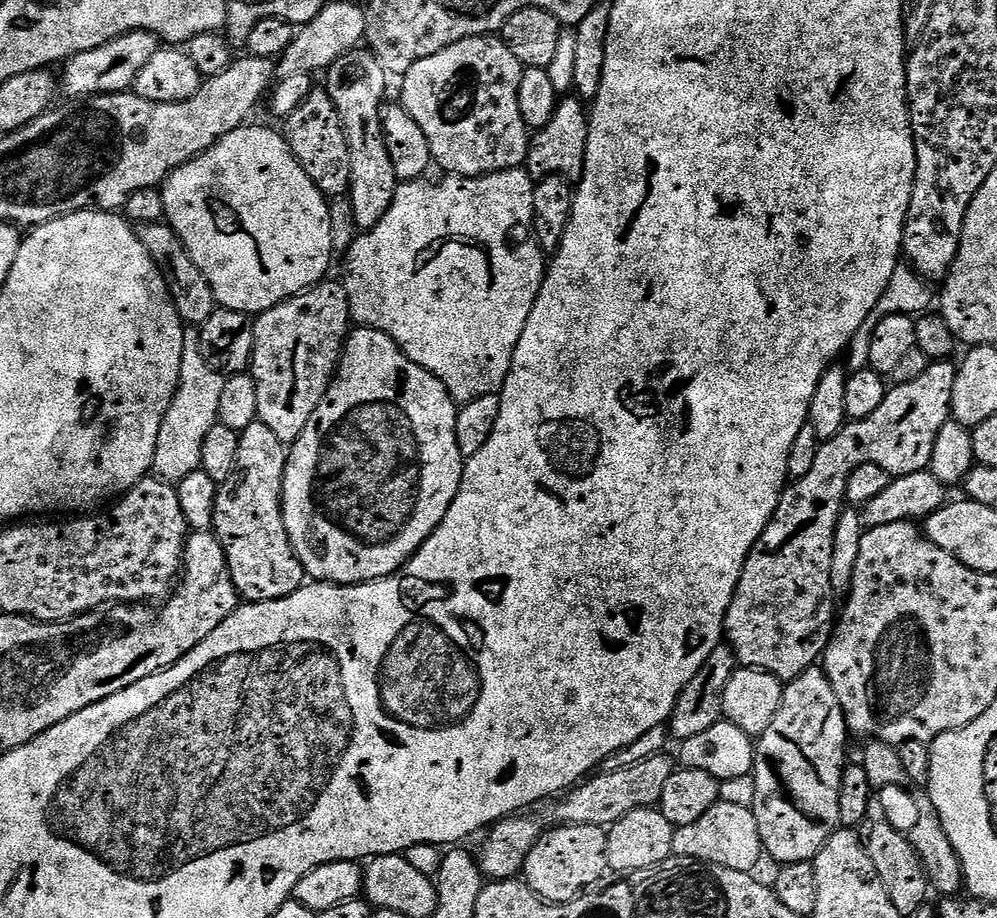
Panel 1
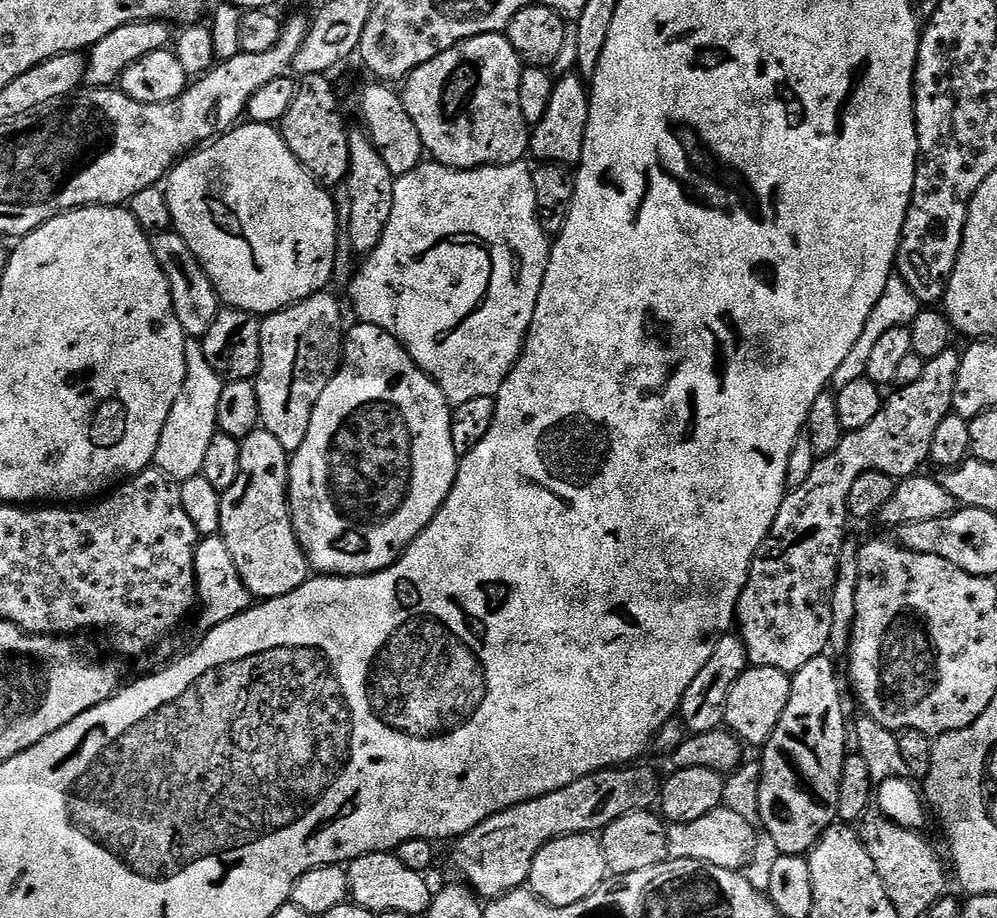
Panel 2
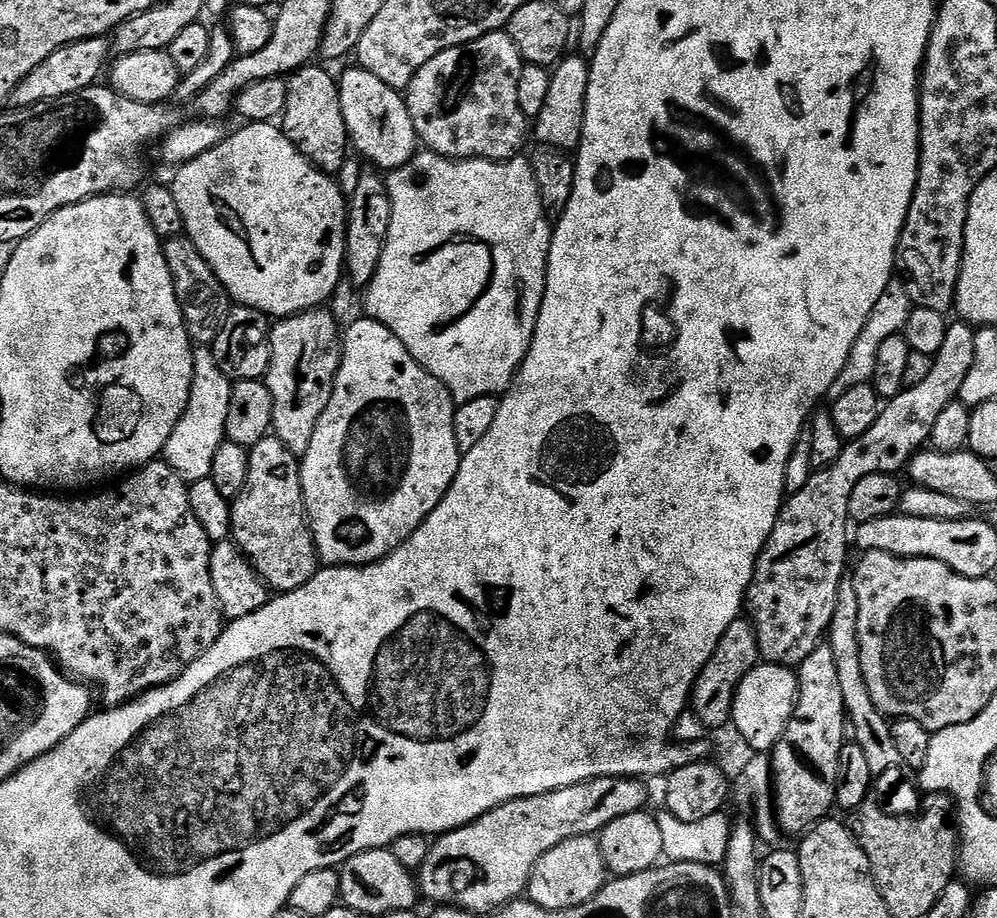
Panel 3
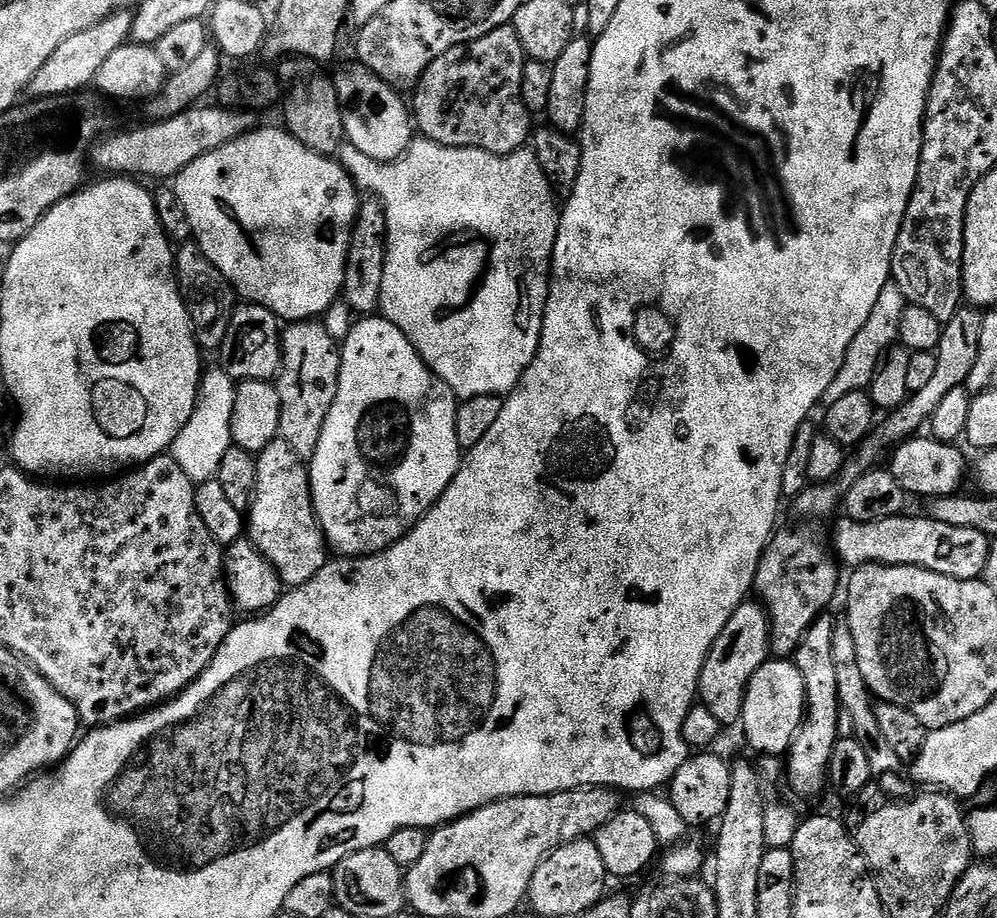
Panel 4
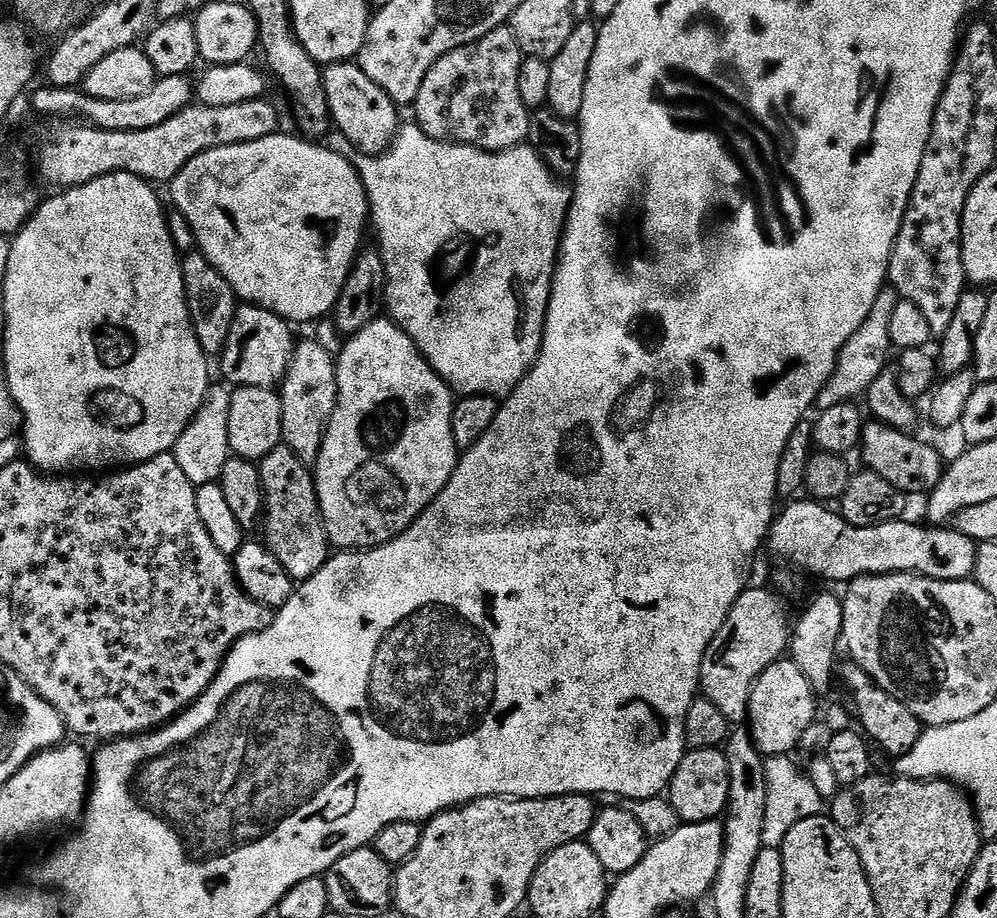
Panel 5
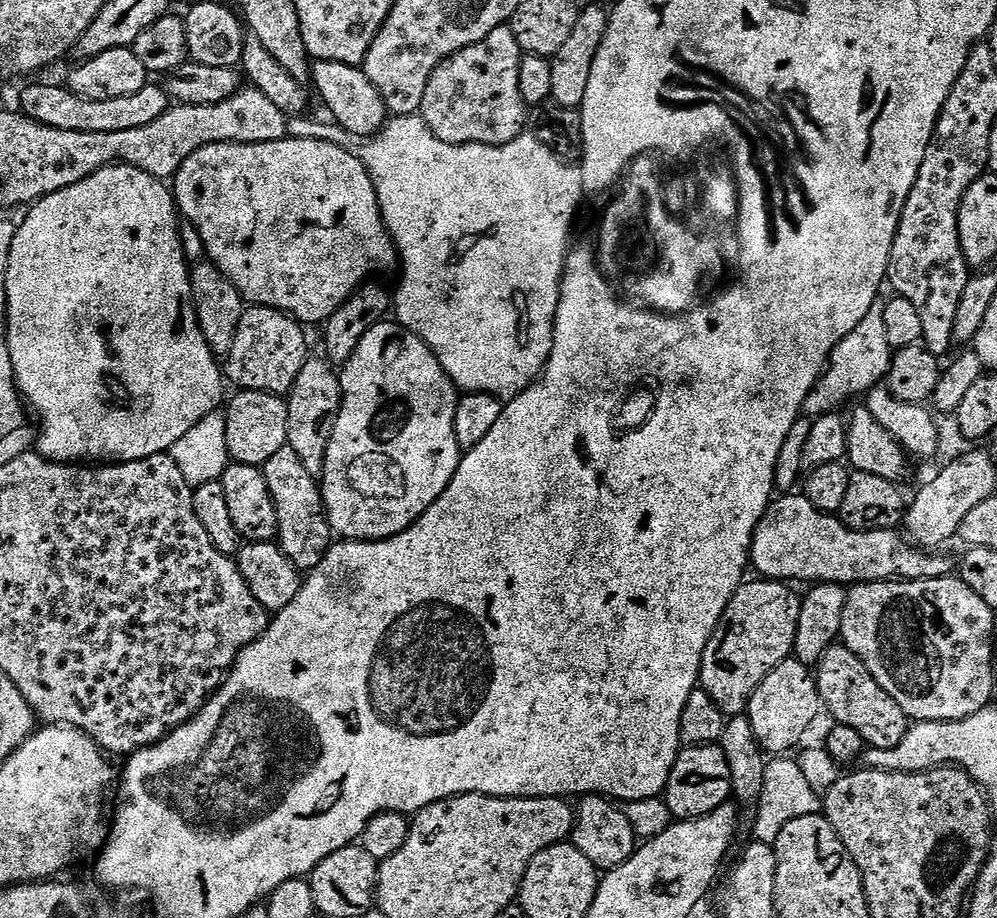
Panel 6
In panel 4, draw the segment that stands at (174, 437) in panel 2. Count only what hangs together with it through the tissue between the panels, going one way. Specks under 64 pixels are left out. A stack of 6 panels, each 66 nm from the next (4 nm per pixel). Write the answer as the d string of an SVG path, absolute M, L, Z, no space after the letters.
M219 366L205 367L200 377L200 389L194 406L194 414L190 414L190 422L182 426L178 438L170 449L170 454L182 466L186 478L197 485L207 480L216 479L218 466L222 466L222 457L226 450L233 448L230 422L234 414L234 394L237 381L226 374Z

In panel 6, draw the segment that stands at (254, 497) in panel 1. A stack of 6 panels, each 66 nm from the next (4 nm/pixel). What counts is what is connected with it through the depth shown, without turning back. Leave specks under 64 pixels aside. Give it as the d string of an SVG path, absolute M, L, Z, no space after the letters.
M287 446L277 450L262 467L278 514L276 535L280 548L295 568L307 574L318 566L318 562L322 562L334 543L334 533L324 512L324 495L320 492L317 477L306 471L302 458L298 458L298 453Z

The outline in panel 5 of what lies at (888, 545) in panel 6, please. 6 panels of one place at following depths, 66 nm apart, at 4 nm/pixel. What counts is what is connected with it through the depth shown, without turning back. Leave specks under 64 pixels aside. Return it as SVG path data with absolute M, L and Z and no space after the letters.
M796 498L785 504L788 505L779 509L768 529L766 548L801 573L843 582L891 572L915 572L935 580L967 580L974 570L977 541L966 538L955 527L923 528L920 524L911 524L908 518L901 518L859 528L850 526L839 511L827 512L823 503L811 498Z

